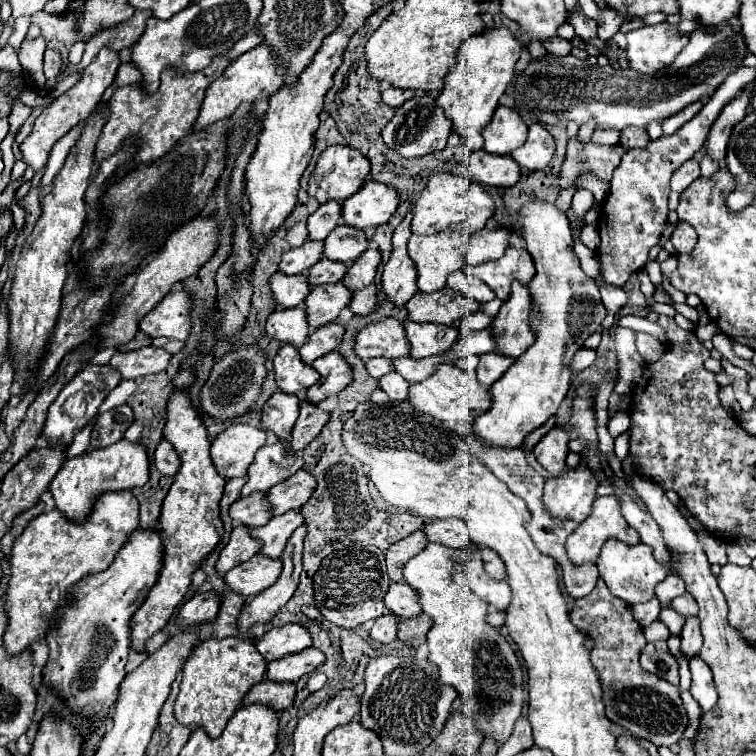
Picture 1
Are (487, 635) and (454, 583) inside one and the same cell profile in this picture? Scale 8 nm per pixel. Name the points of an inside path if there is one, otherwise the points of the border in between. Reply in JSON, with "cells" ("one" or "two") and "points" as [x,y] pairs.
{"cells":"one","points":[[459,615]]}

